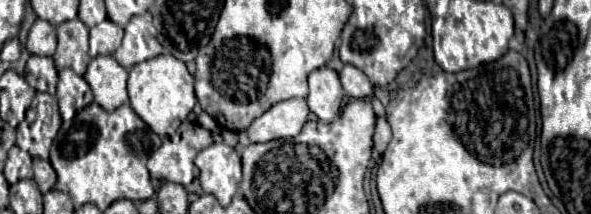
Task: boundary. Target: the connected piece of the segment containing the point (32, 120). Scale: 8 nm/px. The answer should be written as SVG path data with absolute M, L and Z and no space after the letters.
M37 92L30 110L26 112L24 122L16 128L16 144L32 156L47 160L60 124L62 118L58 112L56 98L48 93Z

